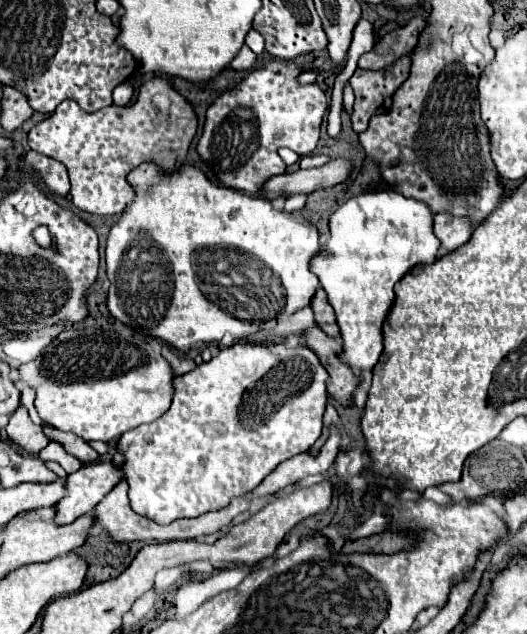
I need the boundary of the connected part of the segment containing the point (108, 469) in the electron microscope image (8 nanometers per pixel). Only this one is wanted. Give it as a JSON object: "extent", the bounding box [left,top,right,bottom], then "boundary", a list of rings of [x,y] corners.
{"extent":[54,461,124,525],"boundary":[[[110,461],[82,465],[80,471],[66,477],[66,497],[54,505],[54,521],[68,525],[84,513],[90,513],[120,479],[124,479],[122,471]]]}

